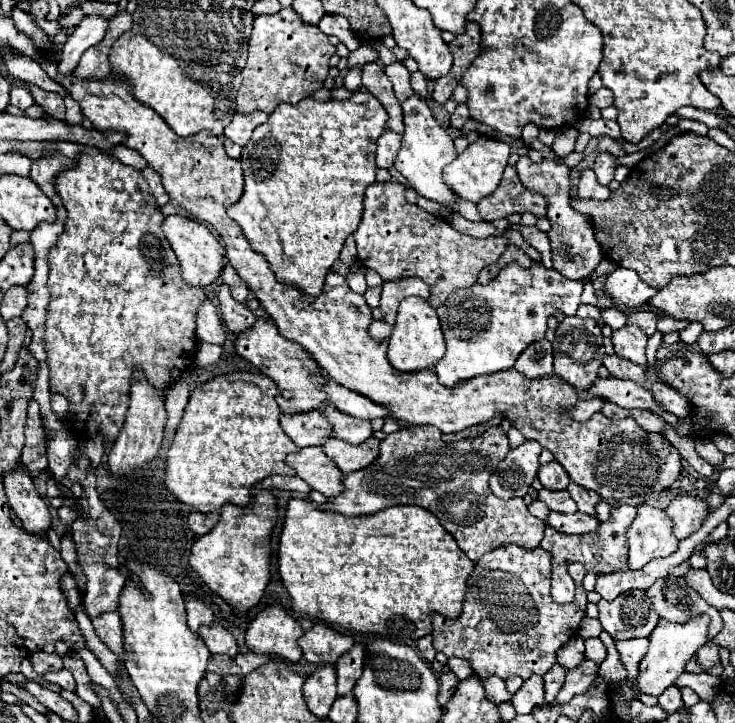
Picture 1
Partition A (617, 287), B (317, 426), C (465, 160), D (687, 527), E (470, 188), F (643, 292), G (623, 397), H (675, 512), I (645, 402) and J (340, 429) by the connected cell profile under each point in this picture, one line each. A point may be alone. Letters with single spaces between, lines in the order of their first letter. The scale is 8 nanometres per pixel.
A F
B
C E
D H
G I
J

